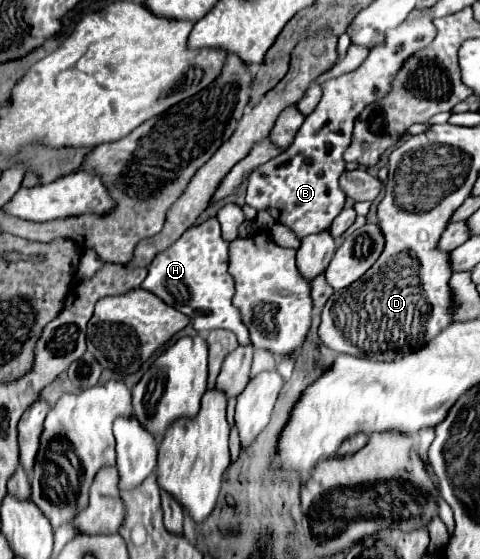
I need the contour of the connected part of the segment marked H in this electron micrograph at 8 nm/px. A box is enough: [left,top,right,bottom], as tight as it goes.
[141,218,251,344]

